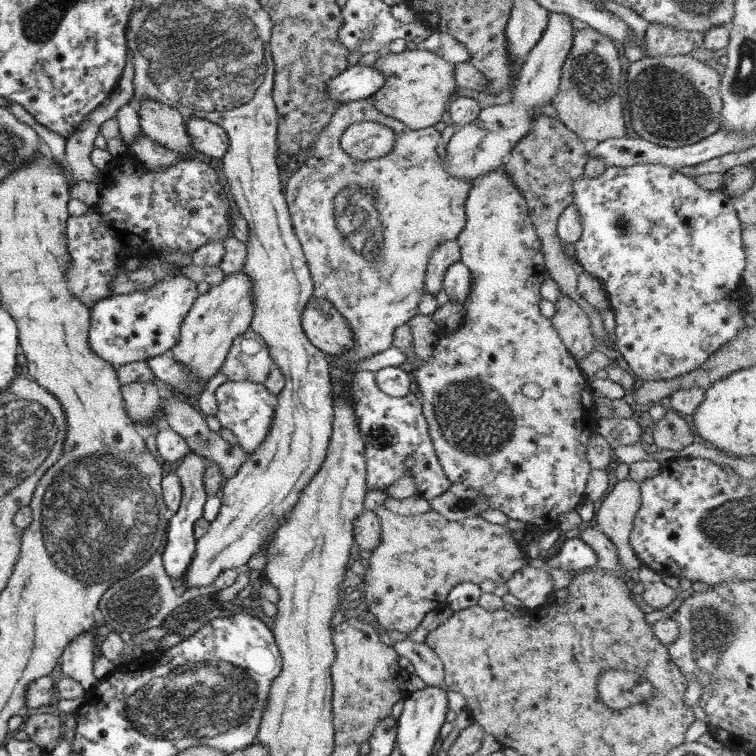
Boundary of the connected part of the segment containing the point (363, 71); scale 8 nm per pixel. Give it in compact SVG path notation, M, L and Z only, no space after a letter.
M372 66L348 67L326 83L326 94L335 103L349 103L371 97L384 84L384 77Z

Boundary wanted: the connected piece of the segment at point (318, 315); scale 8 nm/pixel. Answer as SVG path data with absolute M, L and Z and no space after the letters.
M309 300L301 314L301 326L309 343L328 359L344 354L354 346L346 321L325 300Z

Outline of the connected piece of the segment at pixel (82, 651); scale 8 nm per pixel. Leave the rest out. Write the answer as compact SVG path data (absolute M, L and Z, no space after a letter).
M89 631L74 637L59 656L61 675L75 680L84 691L89 691L98 682L92 674L93 648L97 643Z

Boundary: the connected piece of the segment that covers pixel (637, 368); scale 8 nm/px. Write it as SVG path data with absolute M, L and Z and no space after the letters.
M637 164L627 167L606 167L600 175L585 177L584 174L572 183L571 205L580 221L579 239L572 245L574 260L579 271L592 275L604 289L610 310L615 317L613 347L629 365L634 378L638 381L658 381L678 378L692 372L714 354L727 345L740 331L746 329L740 309L749 294L742 283L745 269L744 253L741 243L743 225L737 219L730 198L719 189L703 190L690 177L686 178L671 168L655 164Z

